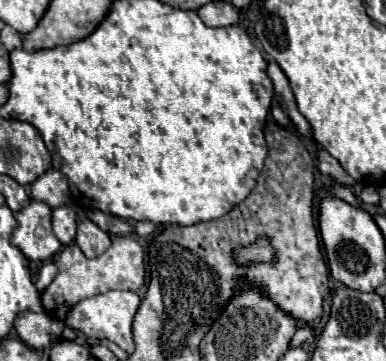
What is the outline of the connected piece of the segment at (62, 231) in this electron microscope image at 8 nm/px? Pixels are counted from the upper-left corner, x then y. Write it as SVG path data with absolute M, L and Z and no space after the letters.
M58 207L52 209L52 227L54 235L60 239L62 245L70 245L76 237L76 211L74 207Z

